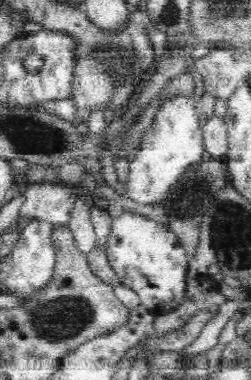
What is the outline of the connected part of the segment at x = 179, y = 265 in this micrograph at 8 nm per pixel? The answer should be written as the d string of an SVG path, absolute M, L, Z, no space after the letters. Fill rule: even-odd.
M130 212L116 214L105 252L122 284L138 294L152 315L166 315L187 300L190 257L181 239L162 224Z

